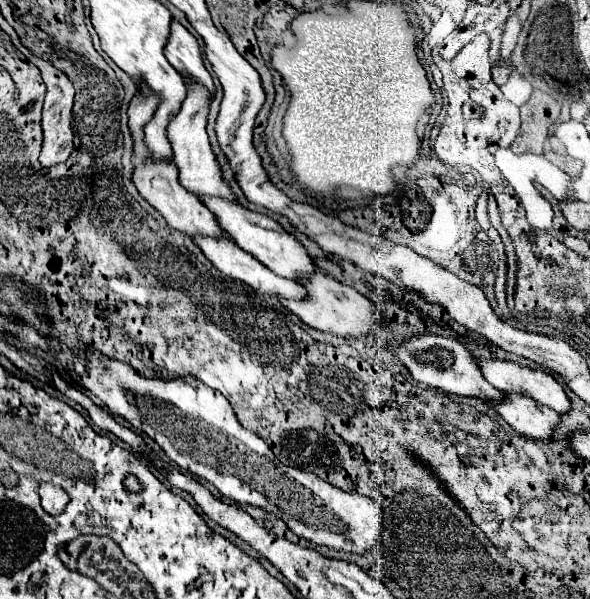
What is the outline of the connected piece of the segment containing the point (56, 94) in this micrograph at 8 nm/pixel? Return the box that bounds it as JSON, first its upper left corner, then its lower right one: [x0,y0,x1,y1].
[34,58,74,168]

